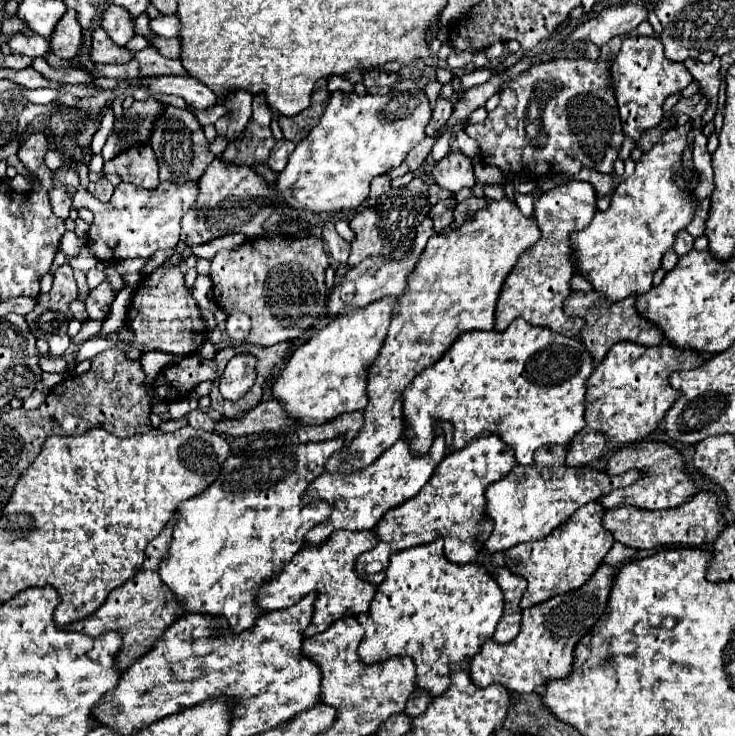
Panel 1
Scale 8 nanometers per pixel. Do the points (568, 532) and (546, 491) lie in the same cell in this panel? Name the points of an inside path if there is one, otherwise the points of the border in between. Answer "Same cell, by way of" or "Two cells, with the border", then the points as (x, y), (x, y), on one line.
Two cells, with the border (505, 552), (515, 545), (545, 538), (557, 527), (566, 523), (579, 507), (598, 500)

